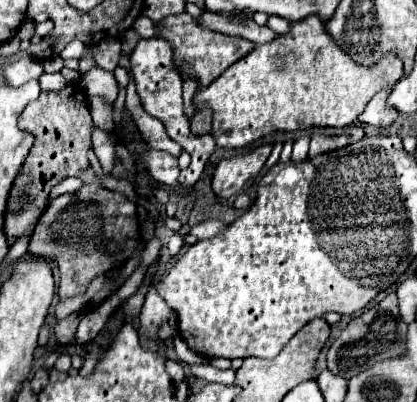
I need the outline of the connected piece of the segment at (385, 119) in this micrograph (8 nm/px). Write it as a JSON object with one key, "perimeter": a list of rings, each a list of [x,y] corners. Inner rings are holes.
{"perimeter":[[[375,94],[375,98],[371,98],[371,102],[367,104],[365,112],[359,116],[359,122],[377,128],[389,128],[397,120],[397,114],[397,110],[391,110],[391,106],[387,106],[387,94]]]}

